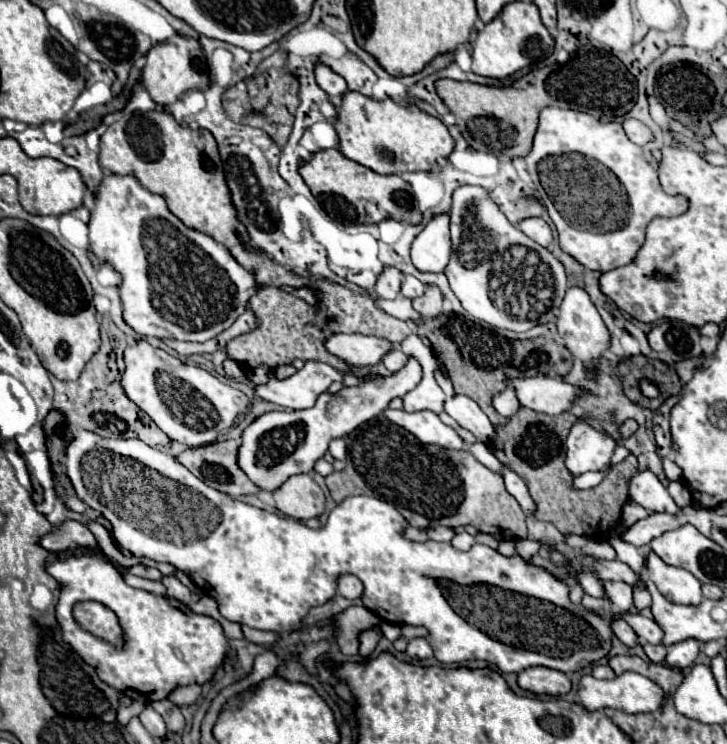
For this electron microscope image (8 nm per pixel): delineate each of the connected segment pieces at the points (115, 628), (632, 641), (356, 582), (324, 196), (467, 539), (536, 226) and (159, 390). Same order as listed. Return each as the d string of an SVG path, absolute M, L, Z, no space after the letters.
M76 603L74 619L84 631L106 639L106 643L114 643L114 647L122 647L122 643L126 643L126 639L122 639L122 627L118 623L118 617L108 607L102 607L102 603Z
M620 619L620 621L614 621L612 629L614 629L614 635L616 635L624 645L628 645L628 647L636 647L636 645L640 643L636 631L634 631L626 621L622 621L622 619Z
M340 575L338 579L338 593L346 599L358 599L362 595L364 587L362 587L362 581L354 575Z
M322 149L312 153L310 161L302 163L298 171L324 211L338 223L378 223L388 217L420 223L422 219L412 187L400 175L380 175L370 171L368 167L344 157L338 149Z
M464 531L464 533L458 533L458 535L454 535L452 545L454 545L456 549L460 549L460 551L468 551L468 549L474 545L474 537L468 535L466 531Z
M526 217L526 219L520 219L518 221L518 227L520 231L524 231L530 239L534 239L536 243L540 245L548 245L550 239L552 239L552 231L548 227L548 223L542 219L542 217Z
M130 339L124 349L124 363L126 371L122 375L122 387L126 397L136 403L170 439L188 447L216 441L224 429L236 425L238 417L242 417L250 405L242 391L218 381L202 367L186 365L164 349L152 347L146 339Z

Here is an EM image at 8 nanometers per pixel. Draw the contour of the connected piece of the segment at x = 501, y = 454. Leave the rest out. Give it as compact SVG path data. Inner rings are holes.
M522 407L514 417L510 417L510 423L504 427L498 427L496 441L490 443L492 453L508 467L512 467L528 485L530 495L536 501L536 519L548 521L556 525L560 533L578 533L588 535L598 541L608 539L608 529L620 521L622 505L628 501L628 483L638 471L638 461L634 455L628 455L622 463L614 465L610 473L604 477L604 481L598 487L580 491L572 487L574 475L566 471L566 435L570 433L570 427L578 423L580 417L572 413L562 415L544 415L530 411Z

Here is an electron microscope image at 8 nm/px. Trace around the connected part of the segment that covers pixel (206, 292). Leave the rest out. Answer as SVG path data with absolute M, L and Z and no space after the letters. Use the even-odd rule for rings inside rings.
M108 173L102 177L102 183L96 189L96 205L94 211L90 213L90 221L88 221L88 229L90 229L90 249L92 253L100 259L100 261L108 261L114 265L116 271L120 271L122 275L122 283L120 283L120 297L122 297L122 307L124 307L124 321L138 333L144 337L162 337L162 339L178 339L178 341L208 341L212 337L216 337L218 333L226 331L244 311L246 311L246 303L250 301L250 295L258 293L258 283L254 279L252 271L246 271L232 255L230 251L226 251L226 247L222 247L222 243L214 241L212 237L194 231L190 227L186 227L176 215L172 215L172 211L166 207L166 201L152 193L146 191L138 179L134 179L134 175L114 175Z

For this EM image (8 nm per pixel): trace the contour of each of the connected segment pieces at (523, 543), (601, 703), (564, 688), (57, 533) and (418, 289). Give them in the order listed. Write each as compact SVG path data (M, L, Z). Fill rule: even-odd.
M528 539L517 540L516 553L522 555L526 561L531 562L532 556L543 546L544 544L538 541L531 541Z
M622 673L620 677L616 677L612 681L600 681L592 675L584 675L580 679L578 697L580 697L580 703L588 711L612 707L612 709L622 709L626 713L652 713L660 707L664 691L652 679L646 679L644 675L638 675L638 673Z
M528 667L518 673L518 685L536 695L566 695L572 689L572 681L566 673L548 667Z
M66 521L60 527L54 527L54 533L44 535L40 545L48 551L66 551L72 547L96 547L96 539L88 527L76 521Z
M406 275L406 277L404 277L404 283L402 283L402 295L404 295L404 297L414 299L414 297L422 295L424 289L426 289L426 285L424 285L422 281L418 281L416 277L412 277L412 275Z

